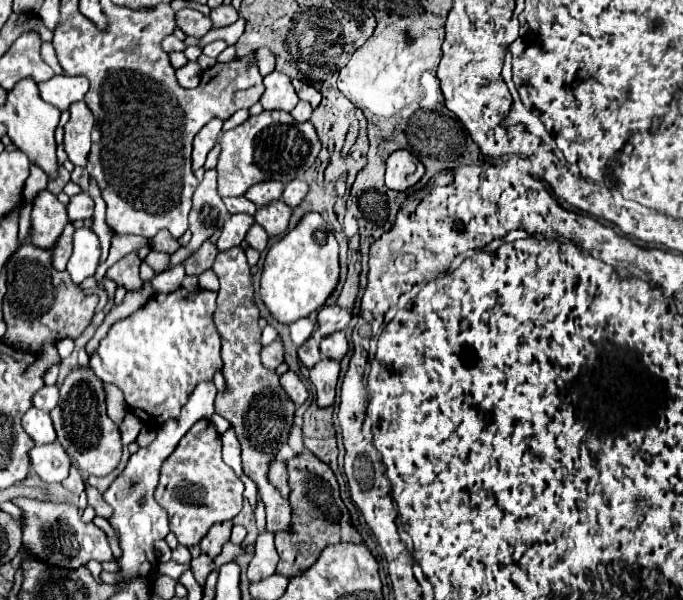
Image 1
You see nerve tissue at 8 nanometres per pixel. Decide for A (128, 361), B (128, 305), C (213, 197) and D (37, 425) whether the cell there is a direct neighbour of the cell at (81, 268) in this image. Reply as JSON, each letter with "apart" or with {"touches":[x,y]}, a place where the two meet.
{"A":"apart","B":"apart","C":"apart","D":"apart"}

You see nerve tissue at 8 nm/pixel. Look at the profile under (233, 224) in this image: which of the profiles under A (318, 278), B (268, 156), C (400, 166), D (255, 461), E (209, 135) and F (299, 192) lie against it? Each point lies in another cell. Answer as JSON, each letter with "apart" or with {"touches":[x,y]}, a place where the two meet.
{"A":"apart","B":"apart","C":"apart","D":{"touches":[230,247]},"E":"apart","F":"apart"}

